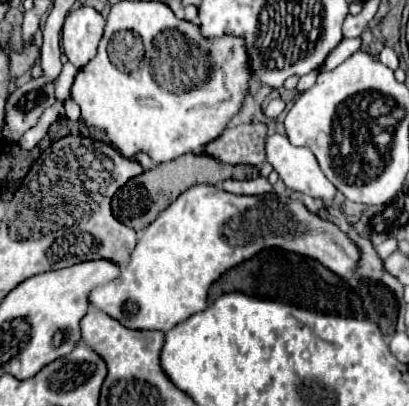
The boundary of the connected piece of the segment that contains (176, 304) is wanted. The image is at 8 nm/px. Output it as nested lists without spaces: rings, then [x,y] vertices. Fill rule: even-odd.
[[[195,185],[183,191],[157,219],[145,229],[143,237],[137,241],[127,267],[119,273],[115,281],[91,289],[91,305],[111,319],[119,321],[127,329],[149,329],[167,333],[177,323],[189,319],[191,315],[207,307],[207,291],[213,281],[217,281],[227,269],[239,265],[241,261],[253,257],[265,247],[279,247],[299,255],[313,257],[321,261],[327,269],[357,285],[355,267],[359,263],[359,249],[351,239],[331,221],[325,221],[317,215],[311,215],[301,201],[281,199],[277,195],[233,195],[217,185]]]

